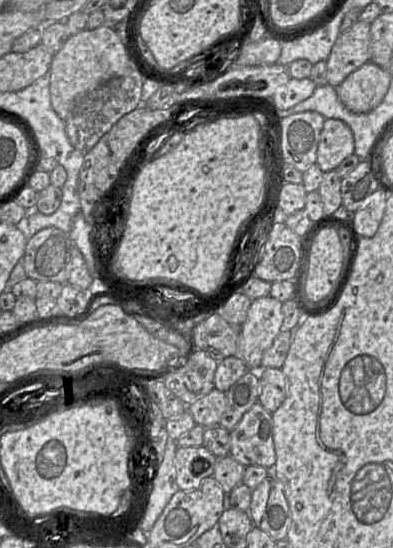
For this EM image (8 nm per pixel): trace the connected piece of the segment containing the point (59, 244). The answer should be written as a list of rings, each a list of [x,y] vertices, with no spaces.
[[[47,227],[27,241],[22,264],[28,278],[67,283],[68,263],[73,248],[68,234],[58,228]]]

